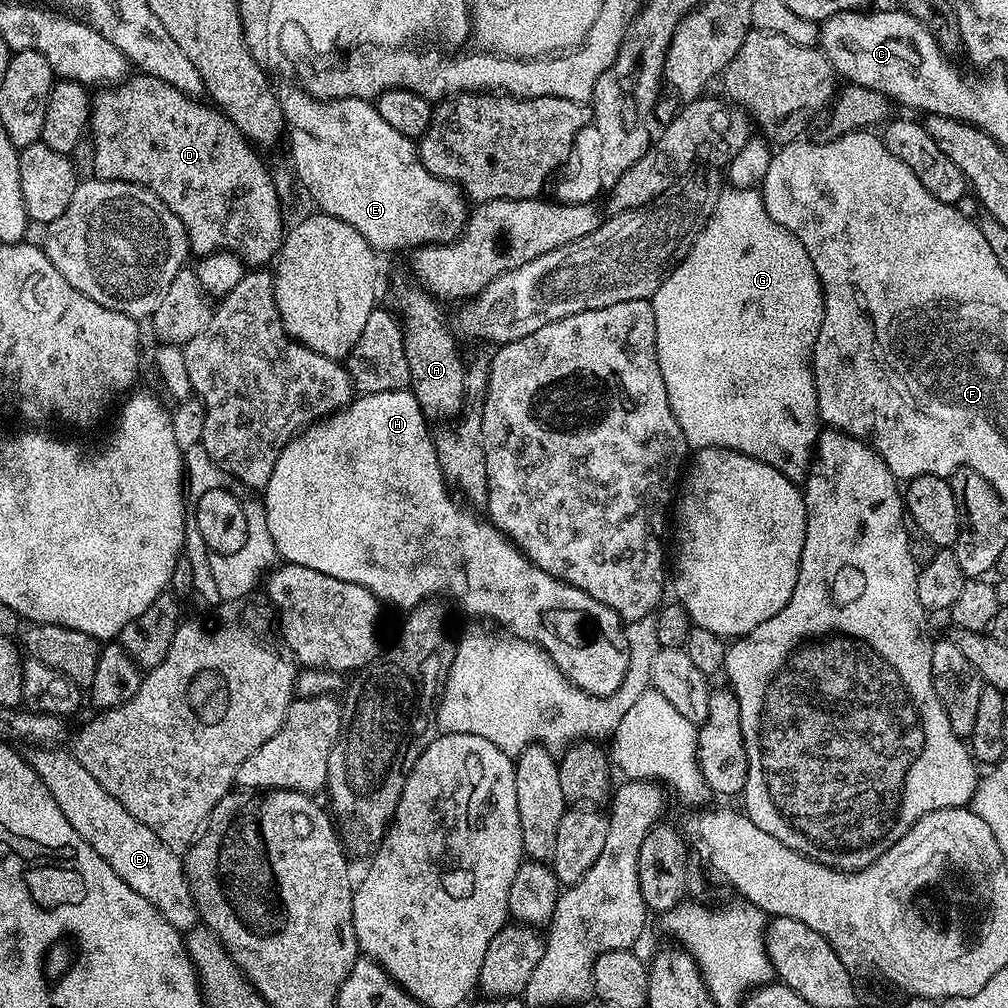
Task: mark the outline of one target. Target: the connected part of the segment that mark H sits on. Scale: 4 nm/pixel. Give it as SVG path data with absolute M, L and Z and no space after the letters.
M405 387L392 389L389 392L357 395L344 409L317 420L315 424L309 424L303 432L297 432L294 439L278 454L274 462L274 470L270 470L270 478L262 489L266 526L270 530L270 538L274 542L277 553L281 557L284 555L283 559L287 563L310 566L310 570L322 570L322 574L330 574L330 578L342 578L342 582L354 582L373 592L376 599L385 605L393 604L396 608L404 608L403 610L411 610L417 604L425 603L431 597L428 596L431 592L442 591L445 584L449 594L456 599L457 606L466 615L477 616L480 620L493 620L494 623L501 624L504 627L501 629L507 630L511 635L537 644L568 675L568 679L584 692L590 693L591 696L614 694L620 683L627 677L630 662L625 621L621 620L614 610L610 610L610 606L590 598L590 594L546 574L546 570L539 568L516 543L500 532L491 520L482 518L479 511L463 503L456 504L457 497L442 474L442 466L438 462L436 453L436 442L433 433L428 433L428 427L430 427L430 421L420 409L416 395Z

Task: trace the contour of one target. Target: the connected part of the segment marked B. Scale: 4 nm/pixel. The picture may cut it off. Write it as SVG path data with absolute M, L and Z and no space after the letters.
M33 747L26 759L38 778L46 782L46 790L54 794L58 810L66 814L66 822L70 822L70 826L74 826L74 830L78 830L78 834L82 834L82 838L86 838L86 842L98 850L100 857L114 870L114 874L118 874L118 878L122 878L122 882L126 882L126 886L130 886L130 890L142 894L150 906L157 908L166 922L181 930L197 927L196 903L188 889L183 859L170 846L166 846L166 842L162 842L162 838L158 838L150 826L138 822L138 818L134 818L134 814L130 814L130 810L126 810L118 798L102 790L98 778L94 778L94 774L90 774L90 770L78 762L75 754L60 747Z

